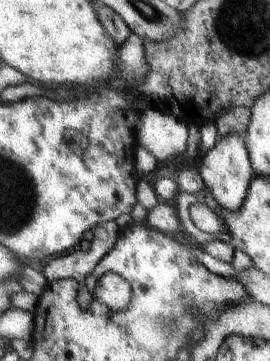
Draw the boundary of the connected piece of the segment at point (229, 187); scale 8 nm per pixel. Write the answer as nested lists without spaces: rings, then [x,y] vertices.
[[[232,134],[222,138],[218,148],[214,147],[204,154],[199,173],[203,183],[211,191],[215,203],[230,212],[236,212],[242,206],[254,177],[245,138]]]

